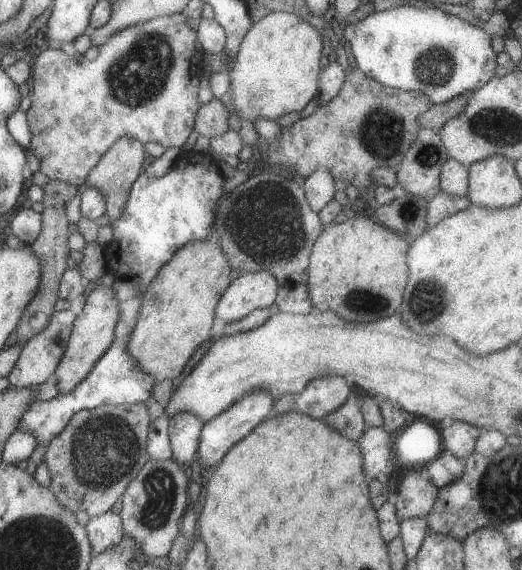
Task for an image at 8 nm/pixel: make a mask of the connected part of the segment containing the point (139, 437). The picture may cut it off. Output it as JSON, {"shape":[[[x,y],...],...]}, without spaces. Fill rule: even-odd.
{"shape":[[[148,404],[98,405],[97,408],[75,412],[63,431],[52,437],[46,445],[43,462],[50,473],[48,490],[71,513],[87,513],[88,517],[98,516],[110,511],[111,506],[121,498],[127,485],[135,479],[137,472],[150,457],[146,452],[146,437],[149,429]]]}

